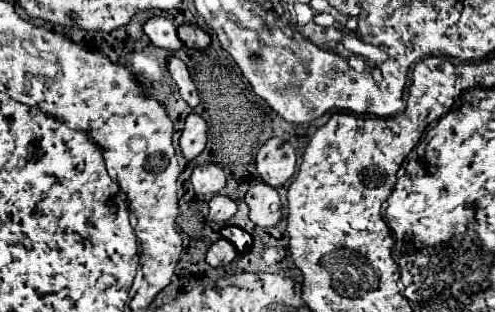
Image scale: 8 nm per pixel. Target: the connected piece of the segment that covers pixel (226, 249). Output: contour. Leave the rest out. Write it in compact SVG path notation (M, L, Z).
M220 239L216 243L212 243L212 247L206 253L206 261L210 267L224 267L230 265L236 259L238 251L234 249L234 245L226 239Z

